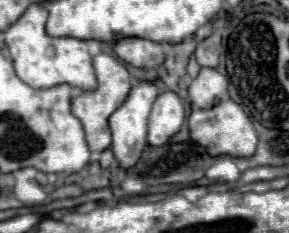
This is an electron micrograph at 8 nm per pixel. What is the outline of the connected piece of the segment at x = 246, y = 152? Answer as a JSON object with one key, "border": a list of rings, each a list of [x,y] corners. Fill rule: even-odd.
{"border":[[[232,99],[220,101],[212,109],[192,111],[190,117],[188,117],[188,127],[190,127],[192,141],[200,143],[208,151],[208,155],[250,157],[250,155],[254,155],[256,145],[258,145],[258,135],[256,135],[256,129],[252,125],[252,121],[244,113],[244,109],[238,103],[234,103]]]}

